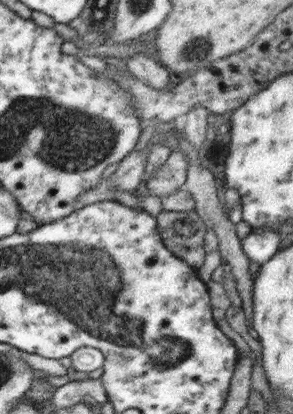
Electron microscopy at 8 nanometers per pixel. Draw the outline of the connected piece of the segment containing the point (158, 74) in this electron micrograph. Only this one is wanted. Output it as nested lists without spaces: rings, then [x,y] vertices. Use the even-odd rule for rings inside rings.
[[[138,53],[126,59],[127,69],[142,82],[157,89],[164,89],[174,78],[172,71],[155,62],[148,53]]]

